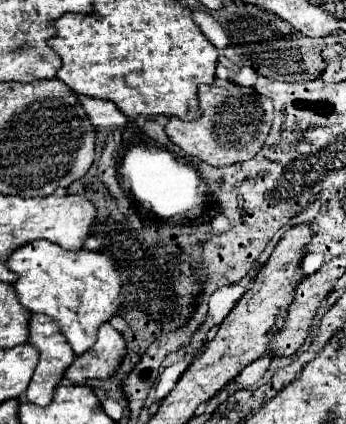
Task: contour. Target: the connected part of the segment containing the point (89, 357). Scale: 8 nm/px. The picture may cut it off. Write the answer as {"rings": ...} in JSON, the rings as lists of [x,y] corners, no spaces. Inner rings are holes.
{"rings":[[[105,322],[99,326],[95,346],[91,346],[85,354],[79,354],[73,360],[73,366],[69,366],[69,370],[65,372],[65,378],[75,384],[87,378],[105,380],[117,370],[123,354],[125,354],[123,336],[109,322]]]}

